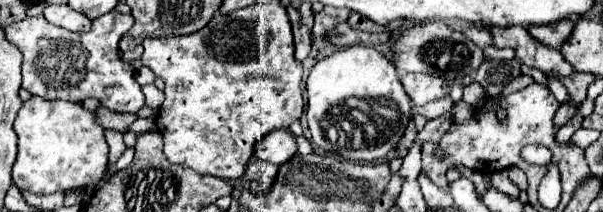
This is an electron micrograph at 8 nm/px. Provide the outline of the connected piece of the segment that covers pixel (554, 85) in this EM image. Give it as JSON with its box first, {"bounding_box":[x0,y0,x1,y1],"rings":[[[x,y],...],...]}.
{"bounding_box":[546,77,568,103],"rings":[[[548,77],[548,83],[546,83],[546,87],[556,95],[556,99],[562,103],[562,101],[566,101],[568,99],[568,93],[566,93],[566,87],[556,79],[556,77]]]}

